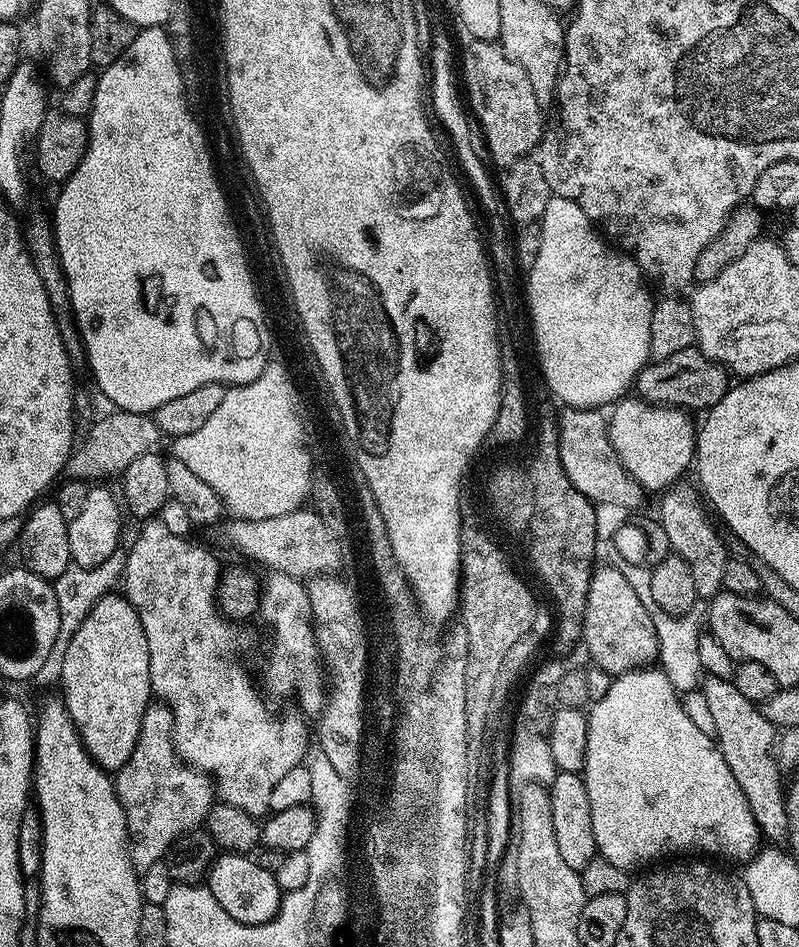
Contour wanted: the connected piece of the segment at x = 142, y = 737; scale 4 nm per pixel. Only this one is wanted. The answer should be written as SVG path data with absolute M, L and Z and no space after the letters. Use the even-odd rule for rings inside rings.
M163 702L149 703L142 714L134 754L114 773L116 796L126 814L128 853L137 873L164 859L168 848L184 832L201 827L214 803L214 781L176 755L172 742L172 711Z

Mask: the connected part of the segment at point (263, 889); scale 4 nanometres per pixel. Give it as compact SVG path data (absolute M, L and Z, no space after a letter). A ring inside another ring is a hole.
M220 854L208 867L206 886L210 894L238 922L249 926L263 926L280 913L282 893L275 872L261 866L259 859L248 854Z

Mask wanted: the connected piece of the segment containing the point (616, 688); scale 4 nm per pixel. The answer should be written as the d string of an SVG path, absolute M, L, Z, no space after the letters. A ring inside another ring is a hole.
M656 666L636 668L633 672L623 672L615 677L610 690L591 705L588 712L588 738L586 746L586 762L582 773L586 782L586 794L590 794L590 822L594 822L594 842L599 855L605 856L614 866L635 870L639 864L648 864L659 856L668 856L671 852L705 852L705 857L721 856L724 860L740 860L747 862L761 847L760 828L754 822L754 814L750 814L750 806L746 802L746 794L742 794L742 786L730 774L730 766L726 766L726 758L722 758L717 741L713 737L702 734L694 722L690 722L690 714L686 714L681 693L666 678L666 674Z

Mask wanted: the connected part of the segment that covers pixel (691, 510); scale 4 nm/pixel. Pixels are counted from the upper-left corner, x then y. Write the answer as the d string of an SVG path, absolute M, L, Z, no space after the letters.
M684 483L673 484L659 497L661 500L658 521L662 529L666 530L671 551L682 556L690 566L697 597L711 598L717 596L724 587L722 574L726 574L726 562L730 559L730 552L724 545L723 538L716 533L716 528L712 525L713 517L705 501L698 495L697 489L693 485L692 489L690 485Z

